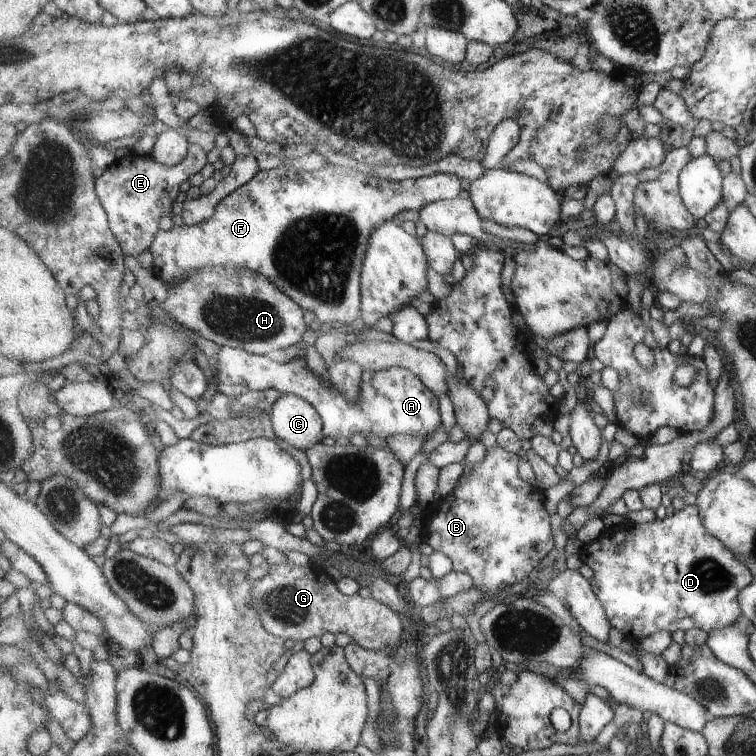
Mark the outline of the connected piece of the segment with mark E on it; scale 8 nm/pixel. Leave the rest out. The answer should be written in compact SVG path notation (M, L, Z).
M192 145L184 162L176 166L166 166L150 155L142 157L134 152L124 152L121 158L109 165L96 179L97 195L108 212L112 232L119 240L124 255L136 257L145 250L150 251L156 235L160 233L161 218L172 215L171 206L181 194L179 186L205 168L208 163L207 154L201 146Z

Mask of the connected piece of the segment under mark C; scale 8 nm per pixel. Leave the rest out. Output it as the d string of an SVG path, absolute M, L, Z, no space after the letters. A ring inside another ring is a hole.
M283 393L269 412L276 436L287 445L307 451L320 442L324 422L315 407L299 395Z

